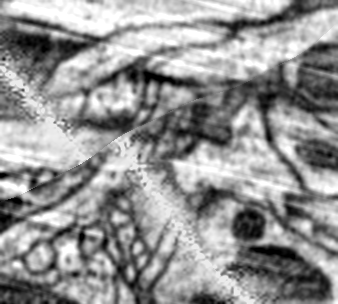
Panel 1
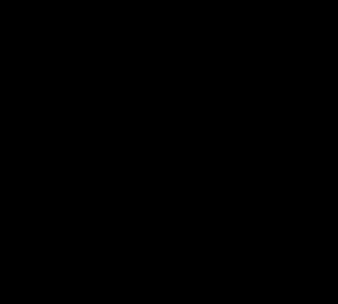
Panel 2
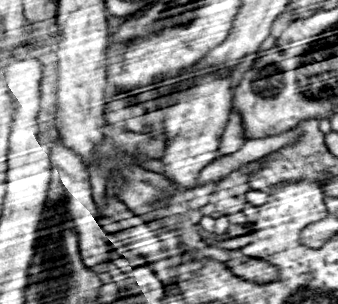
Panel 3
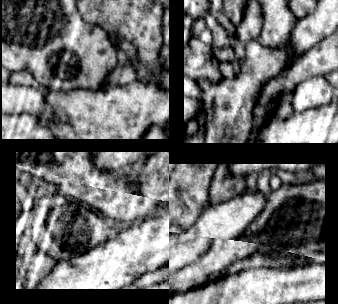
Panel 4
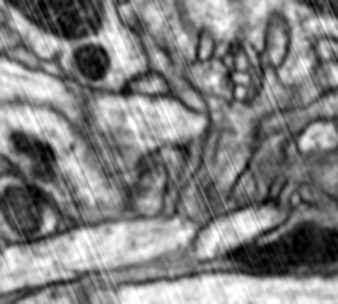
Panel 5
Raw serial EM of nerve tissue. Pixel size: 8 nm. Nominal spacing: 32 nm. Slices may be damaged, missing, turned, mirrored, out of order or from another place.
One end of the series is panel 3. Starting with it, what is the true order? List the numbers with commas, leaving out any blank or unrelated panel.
3, 5, 4, 1

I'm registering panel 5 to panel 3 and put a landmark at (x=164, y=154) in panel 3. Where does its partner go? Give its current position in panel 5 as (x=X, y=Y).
(x=182, y=147)

